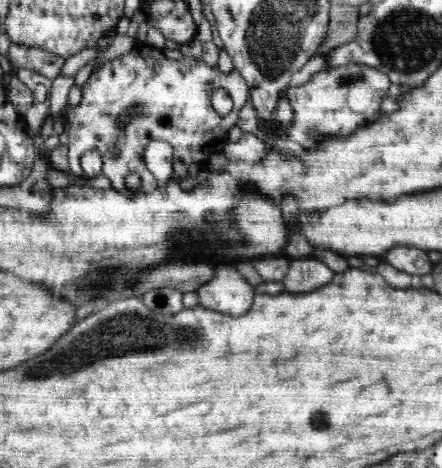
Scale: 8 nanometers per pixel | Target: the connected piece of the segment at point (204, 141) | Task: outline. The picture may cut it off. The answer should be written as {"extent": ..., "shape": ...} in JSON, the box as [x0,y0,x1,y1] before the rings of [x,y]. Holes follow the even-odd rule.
{"extent":[64,44,249,194],"shape":[[[147,44],[137,45],[130,53],[104,64],[98,71],[92,72],[81,88],[82,100],[78,105],[70,106],[64,118],[69,130],[68,172],[77,176],[83,175],[80,158],[88,150],[98,150],[102,158],[102,173],[109,178],[112,188],[122,194],[129,192],[125,186],[124,177],[130,172],[136,172],[140,176],[142,181],[140,190],[143,192],[152,194],[152,192],[158,192],[160,188],[162,190],[166,188],[166,182],[158,180],[148,170],[143,157],[145,146],[152,141],[164,141],[172,145],[173,170],[176,173],[182,173],[182,180],[186,180],[192,164],[198,164],[203,168],[211,155],[222,152],[227,142],[228,130],[236,125],[238,112],[249,95],[248,83],[235,68],[225,75],[218,67],[206,65],[202,58],[168,59],[161,50],[153,50]],[[216,88],[224,88],[233,100],[233,108],[226,115],[218,114],[210,103],[212,92]]]}

